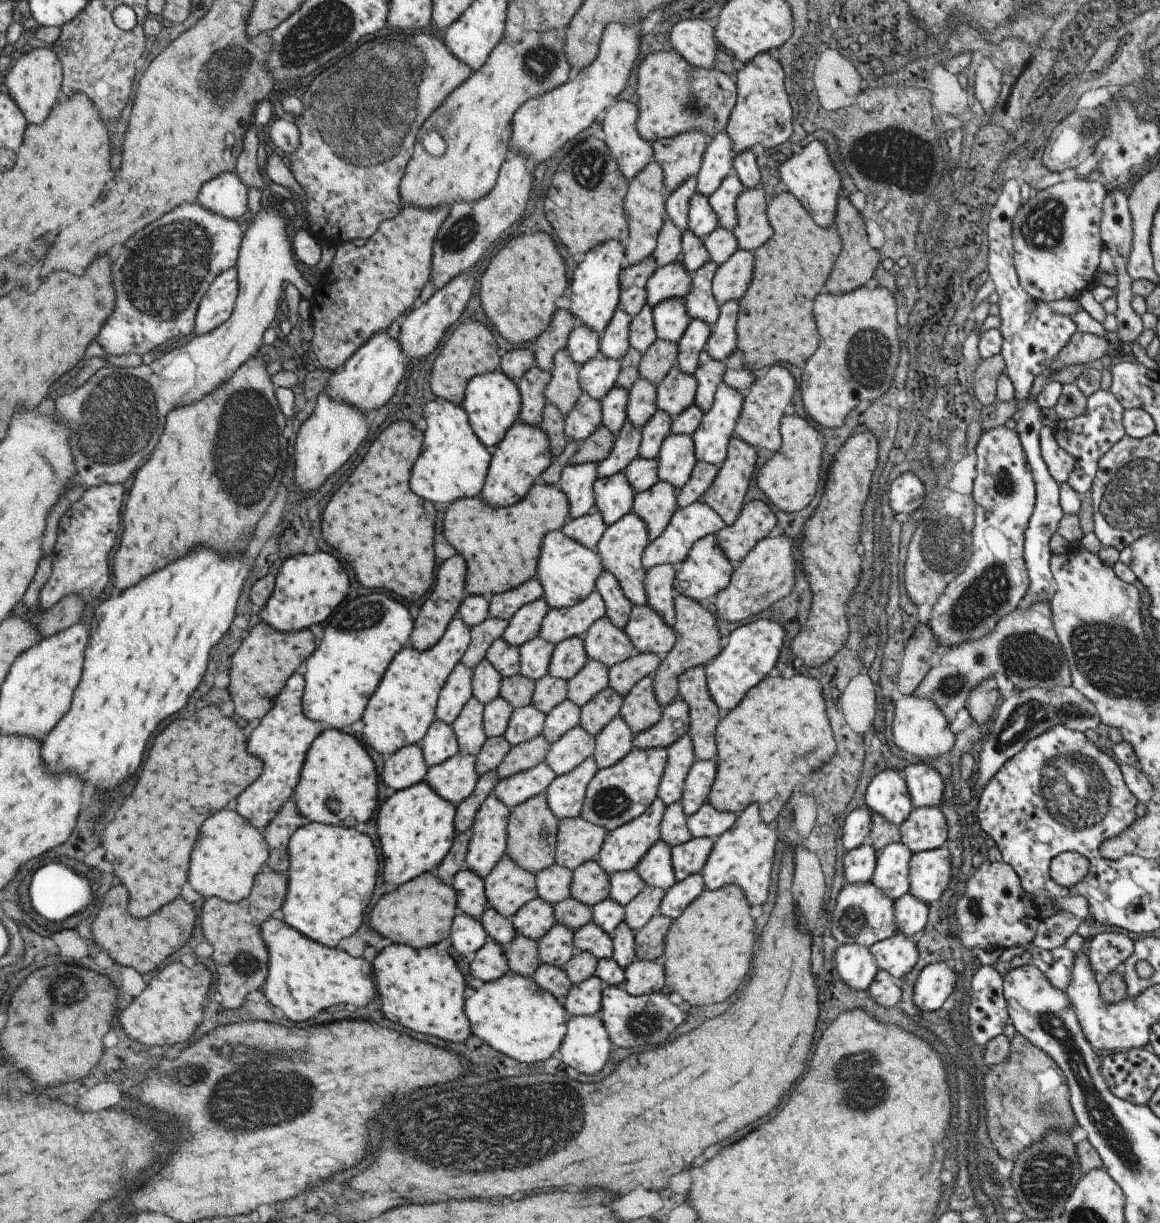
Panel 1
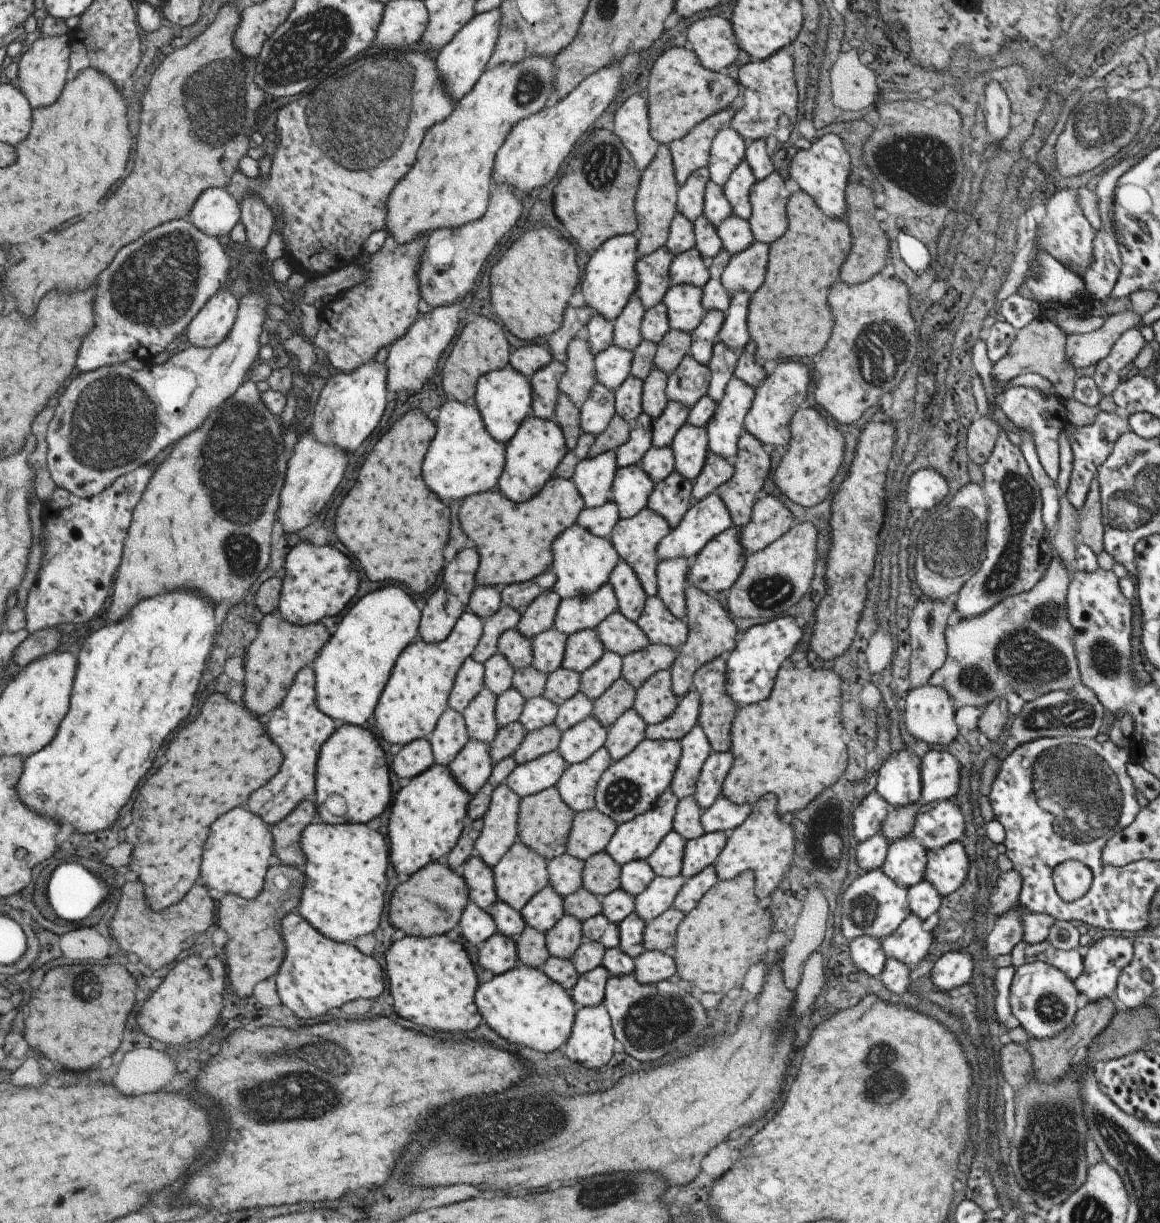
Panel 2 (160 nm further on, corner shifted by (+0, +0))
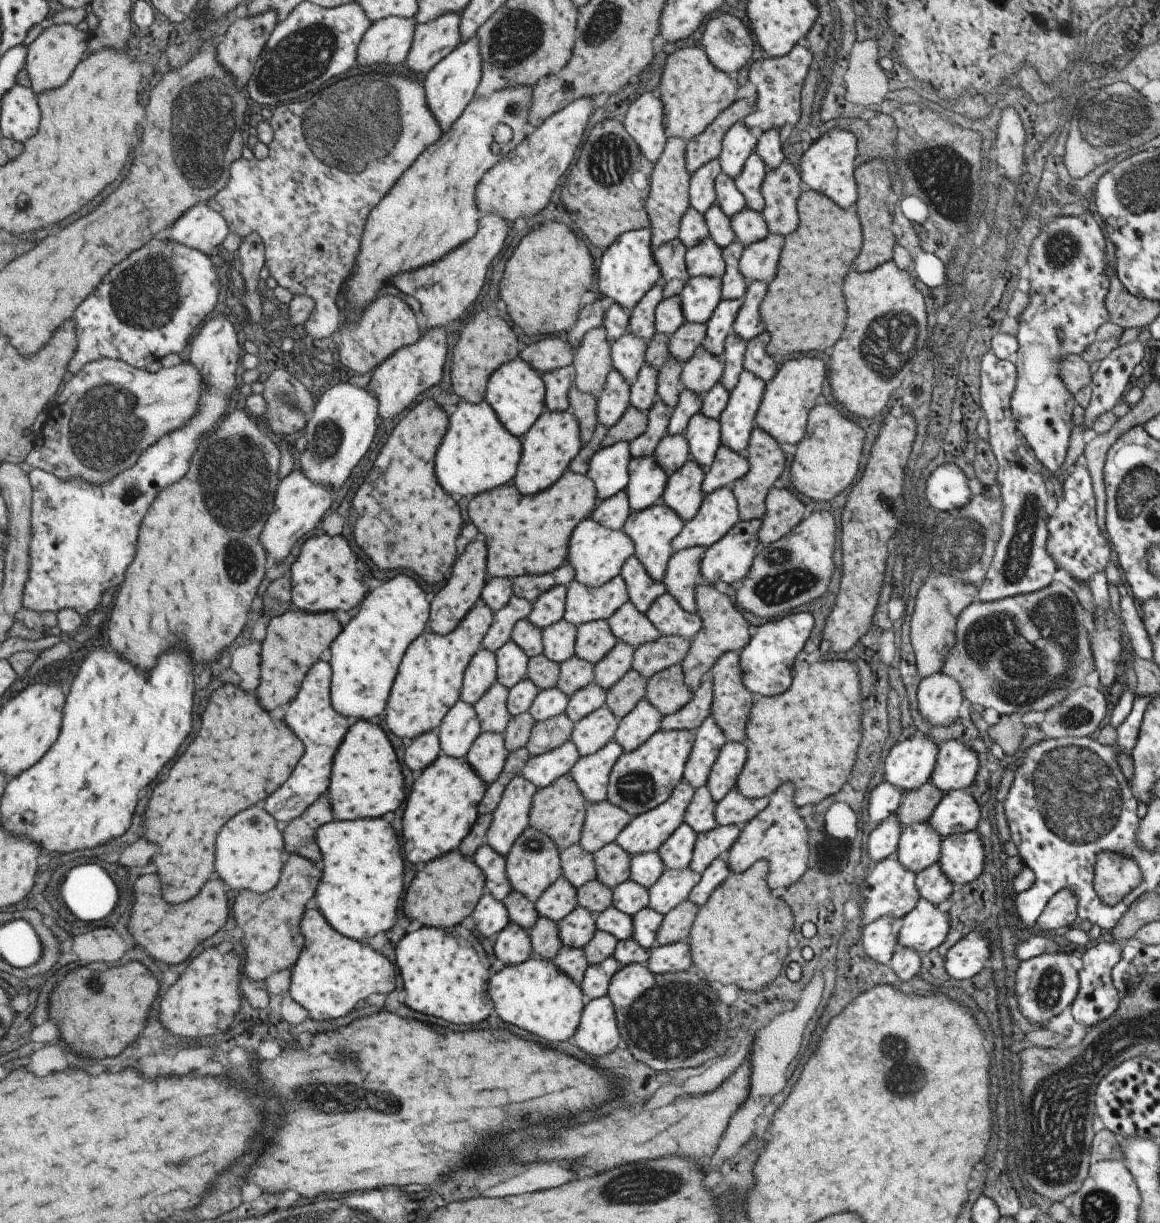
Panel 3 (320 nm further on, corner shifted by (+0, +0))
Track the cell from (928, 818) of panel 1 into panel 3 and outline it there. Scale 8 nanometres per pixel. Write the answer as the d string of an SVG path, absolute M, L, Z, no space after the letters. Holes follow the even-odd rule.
M963 789L947 791L934 806L927 822L942 838L972 831L979 822L980 808Z

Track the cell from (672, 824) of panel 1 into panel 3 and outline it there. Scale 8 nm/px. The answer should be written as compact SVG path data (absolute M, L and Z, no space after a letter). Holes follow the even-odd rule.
M706 786L695 789L689 804L685 806L683 824L687 824L696 835L716 828L717 822L713 818L713 806L715 803L709 796Z

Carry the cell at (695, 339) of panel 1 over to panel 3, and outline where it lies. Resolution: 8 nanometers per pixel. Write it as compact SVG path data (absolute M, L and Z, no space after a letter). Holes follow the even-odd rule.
M721 299L706 322L704 339L701 342L711 354L720 357L723 343L732 328L732 322L742 304L741 299Z

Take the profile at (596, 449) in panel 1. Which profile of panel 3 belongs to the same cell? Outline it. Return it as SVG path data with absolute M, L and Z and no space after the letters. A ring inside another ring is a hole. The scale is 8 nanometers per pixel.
M629 405L621 418L613 425L608 427L601 447L608 447L619 441L627 441L628 443L640 434L646 431L647 412L637 410L634 406Z

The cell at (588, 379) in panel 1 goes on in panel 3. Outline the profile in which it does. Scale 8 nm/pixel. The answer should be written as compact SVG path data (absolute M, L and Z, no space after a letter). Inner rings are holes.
M623 333L610 343L610 359L613 370L617 371L630 385L635 382L643 365L646 341L631 333Z

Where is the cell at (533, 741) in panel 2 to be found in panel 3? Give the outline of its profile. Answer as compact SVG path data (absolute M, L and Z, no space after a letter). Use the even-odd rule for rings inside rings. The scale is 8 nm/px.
M564 713L534 724L525 744L529 756L537 756L550 752L569 739L573 723Z

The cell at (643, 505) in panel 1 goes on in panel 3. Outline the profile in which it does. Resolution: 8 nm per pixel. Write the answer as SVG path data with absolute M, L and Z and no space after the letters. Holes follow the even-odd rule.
M691 458L673 474L667 475L659 502L671 508L681 521L689 521L696 513L704 495L701 482L704 472Z

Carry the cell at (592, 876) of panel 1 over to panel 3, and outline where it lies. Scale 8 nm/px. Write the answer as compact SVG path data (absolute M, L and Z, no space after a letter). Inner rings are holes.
M615 842L593 852L595 880L609 890L629 879L629 854L625 854Z

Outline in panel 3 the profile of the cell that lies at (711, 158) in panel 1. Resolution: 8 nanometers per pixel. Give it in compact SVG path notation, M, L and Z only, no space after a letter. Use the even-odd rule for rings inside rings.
M743 123L732 124L721 139L720 153L716 158L721 172L732 179L736 177L757 141L756 131L748 129Z

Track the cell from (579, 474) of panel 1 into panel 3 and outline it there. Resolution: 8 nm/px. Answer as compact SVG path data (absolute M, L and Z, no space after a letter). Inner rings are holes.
M619 441L599 448L591 456L585 476L595 488L597 502L625 489L627 466L631 459L629 452L630 444L627 441Z

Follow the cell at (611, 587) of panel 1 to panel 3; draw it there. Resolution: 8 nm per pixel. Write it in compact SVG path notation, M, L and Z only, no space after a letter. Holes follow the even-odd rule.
M633 555L623 562L619 576L623 578L627 600L635 606L639 614L645 613L653 600L665 593L665 586L661 582L653 582L641 562Z

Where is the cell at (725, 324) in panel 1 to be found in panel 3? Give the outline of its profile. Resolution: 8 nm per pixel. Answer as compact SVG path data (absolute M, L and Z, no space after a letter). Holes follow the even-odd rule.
M753 281L747 286L742 304L732 322L734 333L737 333L745 342L763 332L762 318L760 317L759 304L765 294L767 284L763 281Z

